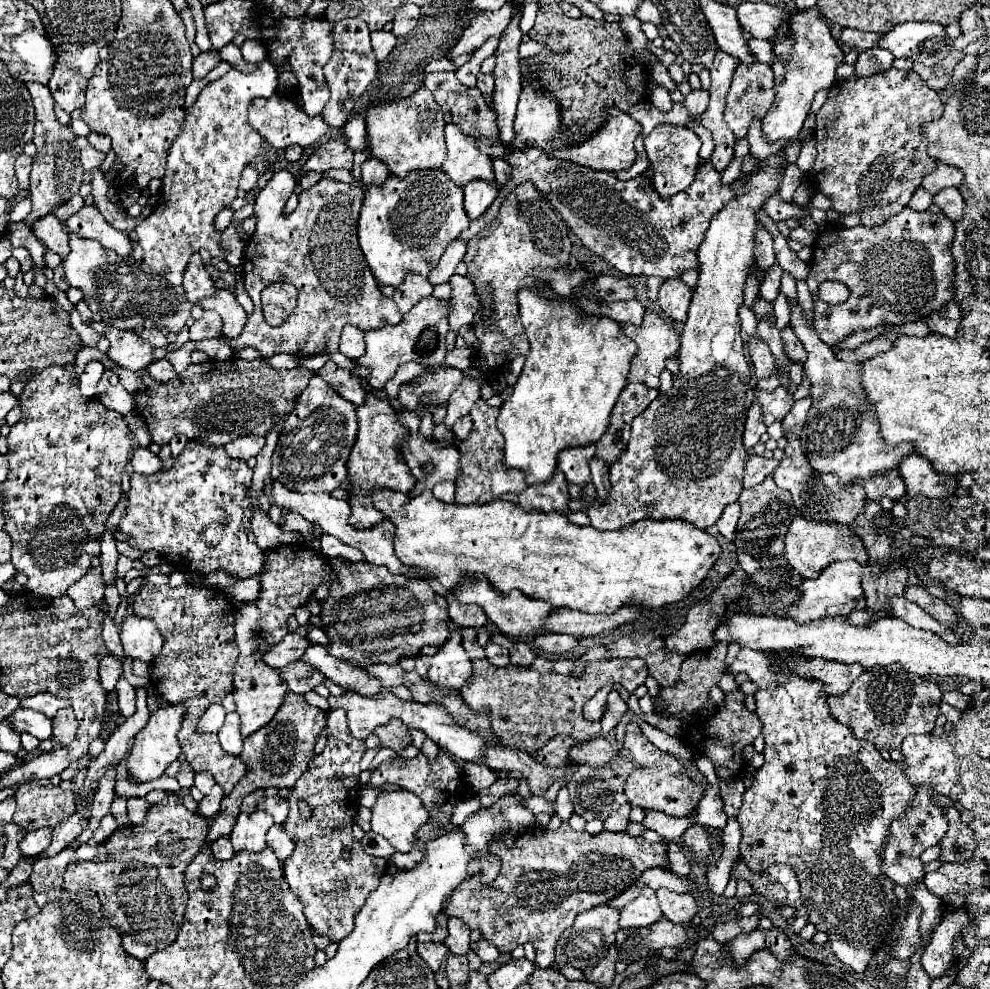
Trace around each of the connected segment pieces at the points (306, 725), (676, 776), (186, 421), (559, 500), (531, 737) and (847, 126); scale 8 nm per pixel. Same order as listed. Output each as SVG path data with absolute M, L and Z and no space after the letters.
M289 692L283 700L283 706L275 714L275 718L267 726L259 728L255 734L251 734L243 740L243 750L241 750L239 758L247 766L247 774L243 776L243 780L239 780L235 790L231 790L225 796L225 800L221 802L221 814L211 824L209 834L207 834L207 842L203 848L209 848L215 838L231 834L233 822L239 814L241 798L245 794L259 790L259 788L277 788L277 790L291 788L301 778L301 774L309 768L309 762L315 756L313 748L315 748L315 742L317 742L323 726L325 726L325 720L327 718L325 718L323 710L309 706L301 694Z
M629 722L625 728L625 742L623 750L637 762L637 768L645 768L649 772L641 772L639 776L629 776L625 784L625 796L629 804L639 806L643 810L659 810L667 816L685 816L689 810L697 806L703 796L703 788L695 784L691 778L683 774L683 760L673 758L667 752L661 752L655 744L651 744L641 732L635 722Z
M83 348L75 360L77 378L83 374L85 362L99 360L106 369L119 374L119 382L131 392L135 412L139 412L149 428L153 442L159 446L169 444L177 434L201 444L227 444L239 436L259 434L265 436L275 424L289 414L295 404L293 400L303 392L311 378L311 370L299 366L293 370L277 370L263 358L241 360L237 356L229 360L213 360L203 364L191 364L185 372L177 374L171 382L155 382L147 368L129 372L111 362L98 348Z
M557 470L555 478L549 484L533 484L519 494L519 506L525 510L565 512L567 504L569 504L567 480L563 478L561 470Z
M463 628L463 646L465 650L471 654L471 662L473 662L473 674L471 678L463 684L463 688L459 690L463 702L475 710L475 712L483 712L489 714L491 718L491 726L493 726L493 732L505 742L505 746L509 748L519 748L519 750L525 750L529 754L535 754L535 750L539 746L543 746L549 738L557 736L557 734L573 734L575 740L583 740L587 736L597 736L599 734L599 724L593 724L593 722L583 722L581 718L581 708L585 706L585 702L597 692L601 690L603 686L607 684L621 684L627 692L633 692L639 684L643 684L643 680L647 678L647 666L645 666L645 660L641 658L617 658L617 660L597 660L597 662L589 662L585 672L575 678L575 676L563 676L563 674L557 674L557 672L537 672L535 668L531 666L505 666L505 668L497 668L497 666L491 666L483 654L483 648L477 644L477 630L475 628Z
M889 68L885 72L867 78L847 78L831 86L829 98L817 114L815 140L817 160L811 168L811 180L817 190L833 200L833 210L843 214L861 214L861 224L875 226L897 214L913 196L923 176L935 170L935 158L927 154L927 140L921 134L921 126L939 120L943 114L943 102L939 94L929 88L917 72L901 72Z

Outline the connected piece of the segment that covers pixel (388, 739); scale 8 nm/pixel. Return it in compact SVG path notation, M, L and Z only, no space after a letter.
M391 720L389 724L383 724L375 730L375 734L381 738L381 746L393 748L393 750L403 750L407 746L411 746L411 738L409 738L409 728L399 722L399 720Z

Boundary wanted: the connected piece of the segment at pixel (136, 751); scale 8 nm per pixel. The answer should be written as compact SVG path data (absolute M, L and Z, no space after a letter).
M169 706L169 708L159 708L157 712L151 714L147 726L135 736L133 740L133 748L129 752L129 758L127 758L127 772L131 776L131 780L135 784L141 784L141 782L149 782L149 780L155 780L159 776L163 776L163 770L179 758L181 754L181 748L179 748L179 742L177 742L177 732L181 728L181 718L185 714L185 708L183 706Z

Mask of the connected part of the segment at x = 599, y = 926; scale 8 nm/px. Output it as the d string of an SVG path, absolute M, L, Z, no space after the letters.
M607 904L581 912L575 918L573 926L569 926L555 944L555 970L561 970L563 966L573 966L579 970L597 966L597 962L607 954L609 946L615 942L615 932L619 930L617 922L619 922L619 910Z

